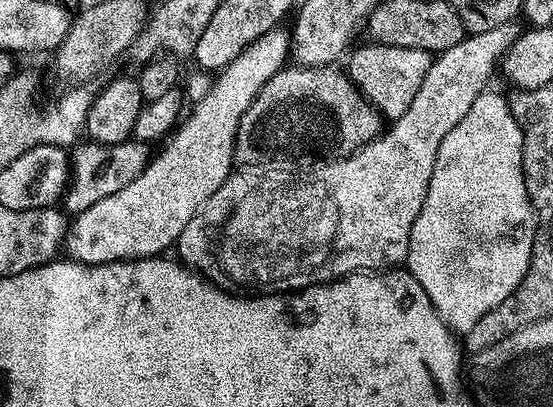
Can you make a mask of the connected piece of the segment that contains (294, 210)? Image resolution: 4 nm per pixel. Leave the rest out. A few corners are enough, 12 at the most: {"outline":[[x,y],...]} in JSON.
{"outline":[[522,30],[466,34],[407,113],[298,179],[241,169],[179,233],[221,291],[409,258],[443,137]]}

